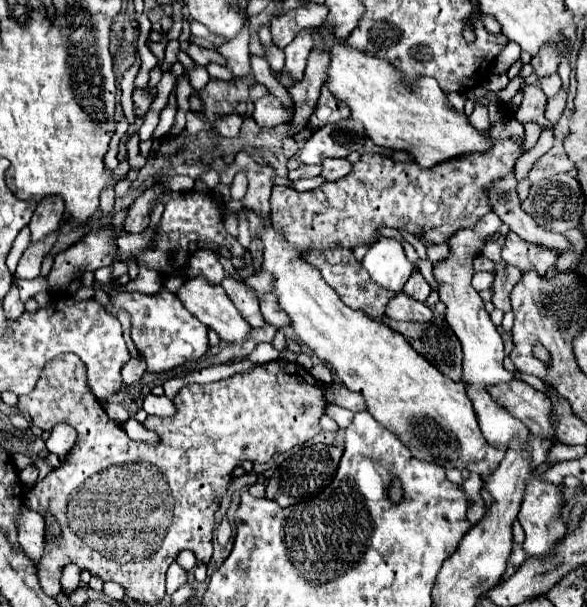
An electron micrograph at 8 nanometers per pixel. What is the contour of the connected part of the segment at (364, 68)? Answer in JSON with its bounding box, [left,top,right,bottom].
[315,29,493,167]

